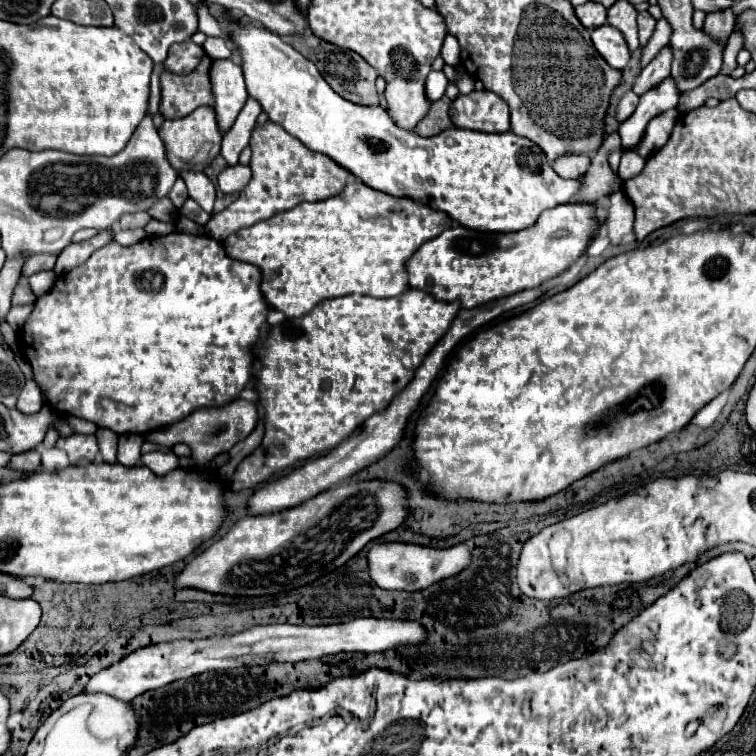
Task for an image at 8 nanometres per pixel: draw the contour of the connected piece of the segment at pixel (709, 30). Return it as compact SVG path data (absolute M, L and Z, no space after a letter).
M720 10L720 12L712 12L706 16L706 22L704 22L704 32L716 40L718 44L724 44L728 42L728 36L732 34L734 30L734 24L736 24L736 18L732 14L732 10Z

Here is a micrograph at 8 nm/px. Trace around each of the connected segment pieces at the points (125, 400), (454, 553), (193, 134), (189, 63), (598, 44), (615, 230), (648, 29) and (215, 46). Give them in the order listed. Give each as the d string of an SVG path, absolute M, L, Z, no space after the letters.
M172 232L172 234L168 234L168 236L150 236L150 238L146 238L146 240L142 240L142 242L138 242L138 244L132 244L132 246L120 246L118 242L112 240L112 242L108 242L106 246L102 246L100 250L96 250L84 264L80 264L80 266L76 266L76 268L72 268L72 270L60 274L60 276L56 278L54 286L34 302L34 310L32 310L32 314L28 316L28 320L24 322L22 332L20 332L20 348L22 348L24 356L28 358L32 370L34 370L34 382L42 388L42 394L44 394L46 400L50 402L48 406L50 406L52 410L56 410L56 412L62 414L62 416L64 416L64 414L70 414L70 416L76 416L76 418L90 420L90 422L94 422L98 428L108 428L108 430L112 430L112 432L116 432L116 434L148 434L148 432L154 432L154 430L158 430L158 428L162 428L162 426L168 426L168 424L172 424L172 422L176 422L176 420L184 420L184 416L188 416L188 414L194 412L196 408L212 408L212 406L228 404L228 402L232 402L232 400L244 390L246 382L250 382L250 378L252 378L252 366L254 366L252 346L260 340L262 328L264 328L264 324L266 324L266 314L268 314L268 304L264 302L264 298L262 298L262 294L260 294L260 270L258 270L256 266L252 266L252 264L246 264L246 262L238 262L238 260L228 258L228 256L224 254L222 244L220 244L218 240L212 240L208 234L192 236L192 234L184 234L184 232Z
M374 544L366 558L368 573L376 582L376 586L384 590L406 590L406 592L426 590L444 578L460 574L472 562L472 554L466 544L456 544L446 550L434 550L416 544Z
M198 108L192 114L176 120L164 120L164 124L158 128L158 134L166 146L166 158L172 164L174 170L204 170L210 160L214 160L220 154L220 142L222 134L216 128L216 118L214 118L212 108Z
M184 40L184 42L178 42L178 44L170 46L170 52L168 52L168 58L166 58L164 66L172 72L188 74L200 62L202 54L204 54L202 46L196 46L192 40Z
M608 24L594 28L592 42L594 42L594 48L600 52L600 56L612 68L622 70L628 64L630 52L628 52L628 48L624 48L624 38L620 36L620 32L616 32L616 28L612 28Z
M616 192L610 196L610 212L606 220L606 232L612 244L620 244L626 234L632 232L634 226L634 206L632 200L624 192Z
M640 12L638 14L638 32L640 32L640 46L644 46L652 32L654 32L654 26L656 26L656 20L648 14L648 12Z
M208 38L206 42L204 42L204 50L216 60L216 58L230 58L230 54L232 54L232 50L230 50L230 46L224 42L224 40L220 40L220 38Z

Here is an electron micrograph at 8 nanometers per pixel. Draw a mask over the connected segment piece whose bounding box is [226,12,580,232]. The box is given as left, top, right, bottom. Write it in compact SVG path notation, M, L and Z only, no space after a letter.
M230 12L226 14L232 28L232 44L242 54L242 70L248 94L260 102L268 118L304 142L310 150L330 156L338 166L374 190L400 198L412 198L414 202L442 210L462 226L480 232L518 232L530 228L544 210L568 204L580 190L578 180L560 178L552 170L546 154L532 140L516 136L514 132L484 134L462 128L448 128L438 136L422 138L412 130L398 128L382 106L360 106L338 96L320 76L318 68L292 46L284 44L276 34L254 26L252 22L236 20Z

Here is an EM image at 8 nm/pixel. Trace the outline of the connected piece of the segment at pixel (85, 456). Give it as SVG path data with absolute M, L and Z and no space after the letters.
M72 434L68 438L60 438L58 448L62 448L70 462L76 464L80 460L88 460L88 462L94 462L96 460L96 454L98 454L98 442L96 442L96 436L84 436L84 434Z

